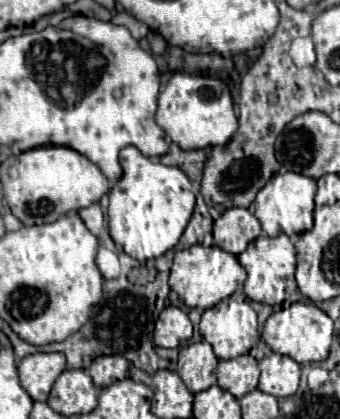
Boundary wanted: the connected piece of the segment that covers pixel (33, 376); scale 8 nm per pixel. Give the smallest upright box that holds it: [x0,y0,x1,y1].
[18,352,66,402]

